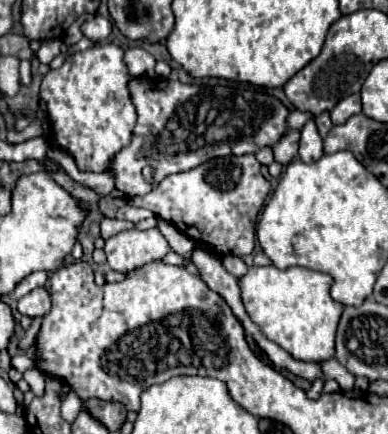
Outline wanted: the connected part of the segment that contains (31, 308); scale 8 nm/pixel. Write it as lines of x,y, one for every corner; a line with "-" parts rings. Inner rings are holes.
35,287
31,293
21,297
19,305
17,305
17,311
21,315
29,315
29,317
47,315
49,309
51,309
51,295
45,287

